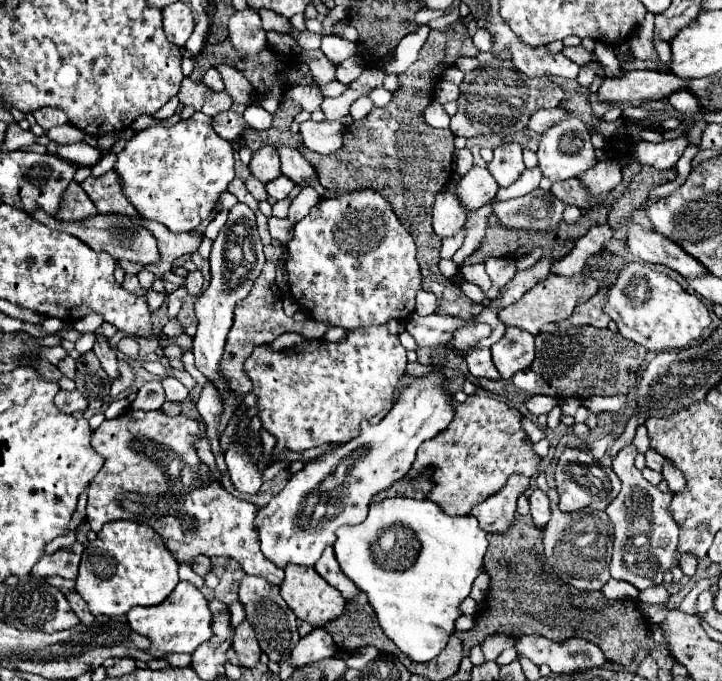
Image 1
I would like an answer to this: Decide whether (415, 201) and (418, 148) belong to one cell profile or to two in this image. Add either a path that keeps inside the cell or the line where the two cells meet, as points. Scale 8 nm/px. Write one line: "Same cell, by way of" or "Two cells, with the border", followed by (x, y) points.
Same cell, by way of (415, 176)

